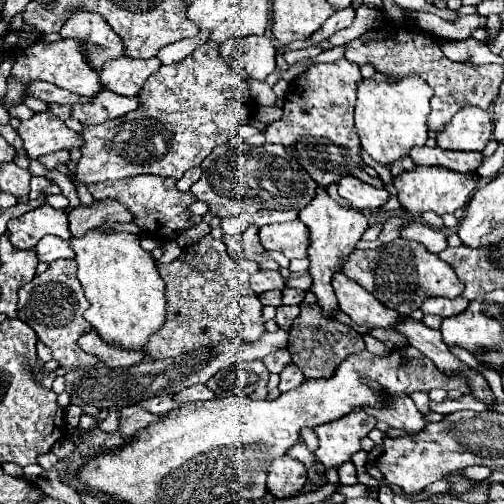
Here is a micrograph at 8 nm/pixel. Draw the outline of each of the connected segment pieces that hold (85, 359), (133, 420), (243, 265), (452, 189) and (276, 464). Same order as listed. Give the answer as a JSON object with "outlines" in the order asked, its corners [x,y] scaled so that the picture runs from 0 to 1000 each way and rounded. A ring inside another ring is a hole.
{"outlines":[[[[115,514],[99,522],[99,530],[83,546],[71,546],[36,577],[36,633],[56,641],[71,657],[75,673],[103,696],[103,708],[127,732],[183,728],[194,720],[190,708],[179,708],[151,685],[155,669],[183,653],[175,637],[163,629],[171,613],[175,597],[167,589],[159,558],[151,554],[147,514]]],[[[258,804],[258,808],[246,808],[238,815],[238,847],[234,847],[234,859],[254,871],[262,867],[274,851],[282,851],[286,843],[298,843],[302,835],[313,835],[310,823],[286,815],[282,808],[274,804]]],[[[405,466],[397,478],[365,490],[349,518],[313,522],[313,542],[329,562],[333,629],[325,653],[294,677],[294,704],[302,712],[333,712],[460,673],[512,677],[528,653],[520,601],[492,562],[508,538],[516,538],[508,518],[460,514],[448,486],[421,466]]],[[[825,331],[817,339],[802,339],[782,359],[798,419],[813,435],[825,435],[825,438],[837,435],[837,427],[845,419],[861,419],[873,431],[885,423],[901,423],[905,415],[913,415],[929,403],[944,367],[948,363],[937,355],[937,347],[909,347],[909,343],[897,343],[893,335],[881,335],[881,331]]],[[[563,903],[540,915],[536,931],[532,931],[532,974],[548,986],[548,990],[575,990],[599,978],[607,962],[607,927]]]]}

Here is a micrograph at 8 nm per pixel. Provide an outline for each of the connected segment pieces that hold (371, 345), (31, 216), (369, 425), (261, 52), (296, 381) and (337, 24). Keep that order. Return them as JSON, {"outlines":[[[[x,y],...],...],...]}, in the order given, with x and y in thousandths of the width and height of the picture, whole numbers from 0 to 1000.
{"outlines":[[[[722,665],[722,677],[726,677],[726,692],[734,700],[742,700],[742,704],[766,704],[770,700],[770,692],[766,692],[766,685],[758,677],[750,677],[750,673],[734,669],[734,665]]],[[[83,407],[36,435],[16,438],[16,458],[20,482],[32,494],[63,494],[87,466],[115,466],[123,474],[139,470],[131,423],[99,407]]],[[[714,812],[714,819],[694,819],[659,843],[635,843],[623,851],[631,863],[627,907],[647,931],[671,931],[694,907],[714,895],[714,875],[742,851],[746,831]]],[[[520,69],[512,77],[520,77],[512,89],[512,101],[500,101],[504,93],[492,93],[488,101],[480,101],[472,121],[468,121],[468,137],[488,141],[496,157],[524,161],[548,137],[548,121],[544,121],[548,89],[528,69]]],[[[571,720],[571,724],[560,732],[560,740],[556,740],[556,764],[552,764],[552,772],[556,772],[556,776],[575,776],[575,772],[583,772],[587,764],[595,764],[595,756],[603,756],[599,736],[595,736],[583,720]]],[[[690,14],[690,18],[667,22],[667,26],[663,26],[659,34],[651,34],[647,46],[643,46],[643,50],[639,50],[639,54],[615,73],[615,81],[619,81],[619,85],[635,85],[635,81],[651,77],[659,65],[694,54],[698,42],[702,42],[702,34],[706,34],[706,18],[702,18],[702,14]]]]}

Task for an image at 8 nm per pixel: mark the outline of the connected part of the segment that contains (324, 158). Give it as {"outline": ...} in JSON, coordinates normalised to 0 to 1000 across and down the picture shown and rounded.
{"outline":[[[687,117],[611,133],[575,165],[563,192],[560,232],[528,252],[528,280],[560,284],[639,371],[671,363],[679,351],[698,347],[698,339],[718,335],[718,292],[698,248],[698,216],[714,157],[714,133]]]}

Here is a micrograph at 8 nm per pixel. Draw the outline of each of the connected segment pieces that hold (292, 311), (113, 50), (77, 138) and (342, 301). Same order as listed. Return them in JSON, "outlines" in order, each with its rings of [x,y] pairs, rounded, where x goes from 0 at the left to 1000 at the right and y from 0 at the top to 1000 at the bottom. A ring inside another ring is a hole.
{"outlines":[[[[556,605],[552,613],[548,613],[548,629],[544,629],[544,637],[552,641],[552,649],[556,653],[563,653],[563,657],[571,657],[575,653],[575,645],[579,645],[579,637],[591,629],[591,605],[583,605],[583,609],[567,609],[567,605]]],[[[151,18],[135,42],[123,50],[123,73],[143,73],[175,85],[175,121],[183,133],[198,137],[210,121],[246,113],[242,77],[214,54],[214,46],[183,22]]],[[[67,224],[63,236],[44,240],[36,268],[48,280],[48,296],[63,315],[95,304],[111,304],[119,296],[163,296],[167,272],[135,256],[115,232],[103,224]]],[[[675,538],[659,554],[659,569],[671,589],[675,617],[683,617],[706,645],[770,653],[794,629],[786,617],[762,609],[750,593],[742,593],[738,581],[714,573],[714,565],[683,550]]]]}

